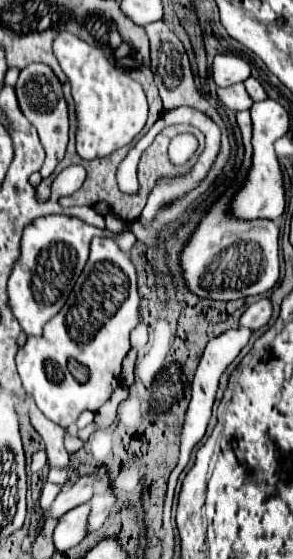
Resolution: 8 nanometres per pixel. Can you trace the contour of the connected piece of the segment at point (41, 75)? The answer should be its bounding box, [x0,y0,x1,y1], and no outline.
[16,64,68,178]

